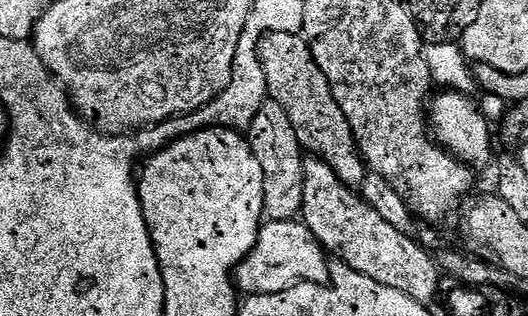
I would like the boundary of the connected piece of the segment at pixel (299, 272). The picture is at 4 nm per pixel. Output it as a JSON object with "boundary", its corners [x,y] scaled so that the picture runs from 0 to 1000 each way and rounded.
{"boundary":[[[504,696],[491,731],[483,782],[475,782],[468,820],[449,839],[445,899],[458,930],[473,940],[534,927],[576,889],[621,902],[627,889],[621,823],[625,826],[625,816],[614,782],[597,756],[597,744],[589,744],[576,699]]]}

